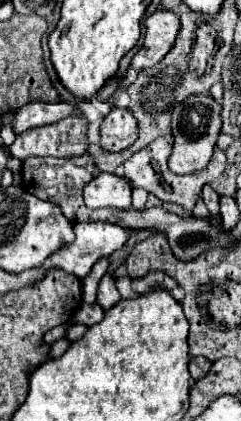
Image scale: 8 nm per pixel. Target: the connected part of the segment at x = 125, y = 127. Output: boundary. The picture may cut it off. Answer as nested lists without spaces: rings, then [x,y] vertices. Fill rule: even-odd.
[[[120,108],[110,110],[110,114],[104,118],[104,122],[100,126],[102,150],[122,152],[122,150],[130,148],[138,136],[136,128],[138,126],[134,122],[134,116],[128,110],[120,110]]]

